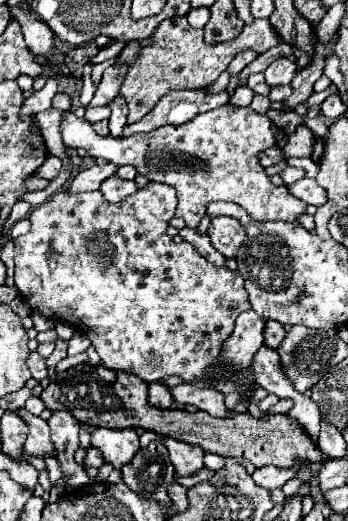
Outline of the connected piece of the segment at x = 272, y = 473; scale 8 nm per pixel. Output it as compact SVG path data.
M264 466L264 468L258 468L252 478L256 480L258 486L266 488L268 492L272 492L274 488L282 488L290 478L294 478L294 474L296 474L295 467L279 469L274 468L274 466Z

